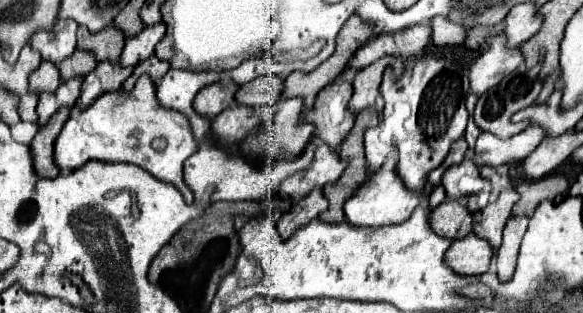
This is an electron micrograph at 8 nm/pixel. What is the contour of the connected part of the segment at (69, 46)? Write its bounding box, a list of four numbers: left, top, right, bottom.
[31,18,77,64]

